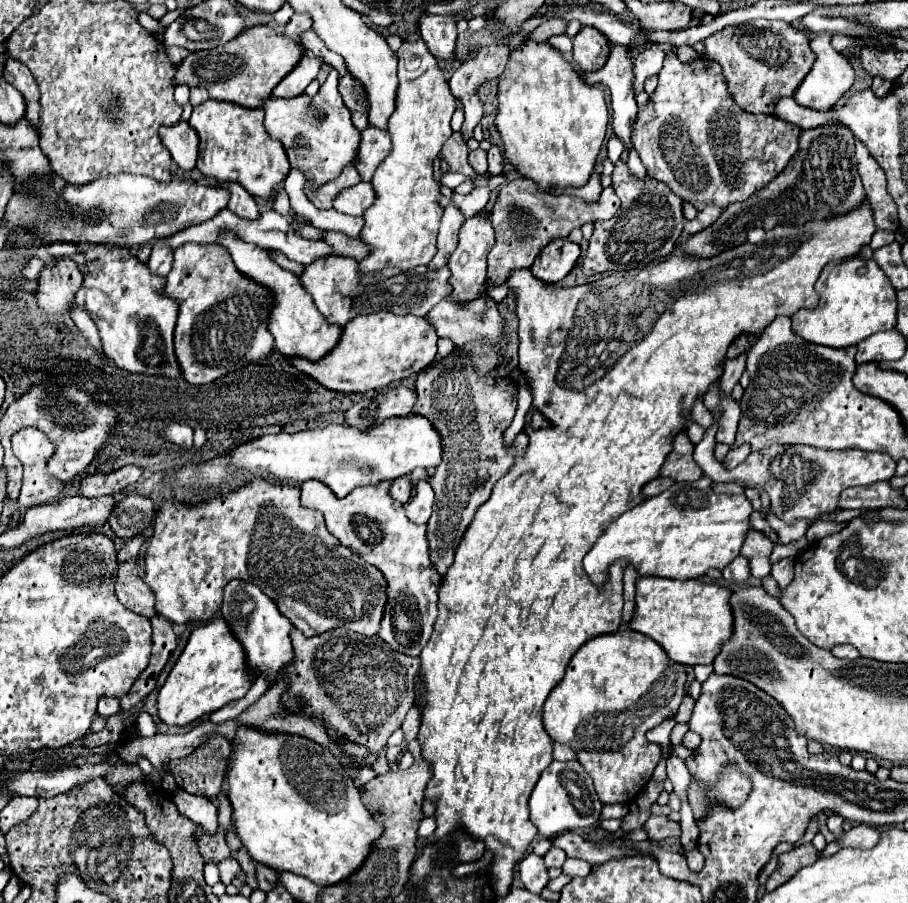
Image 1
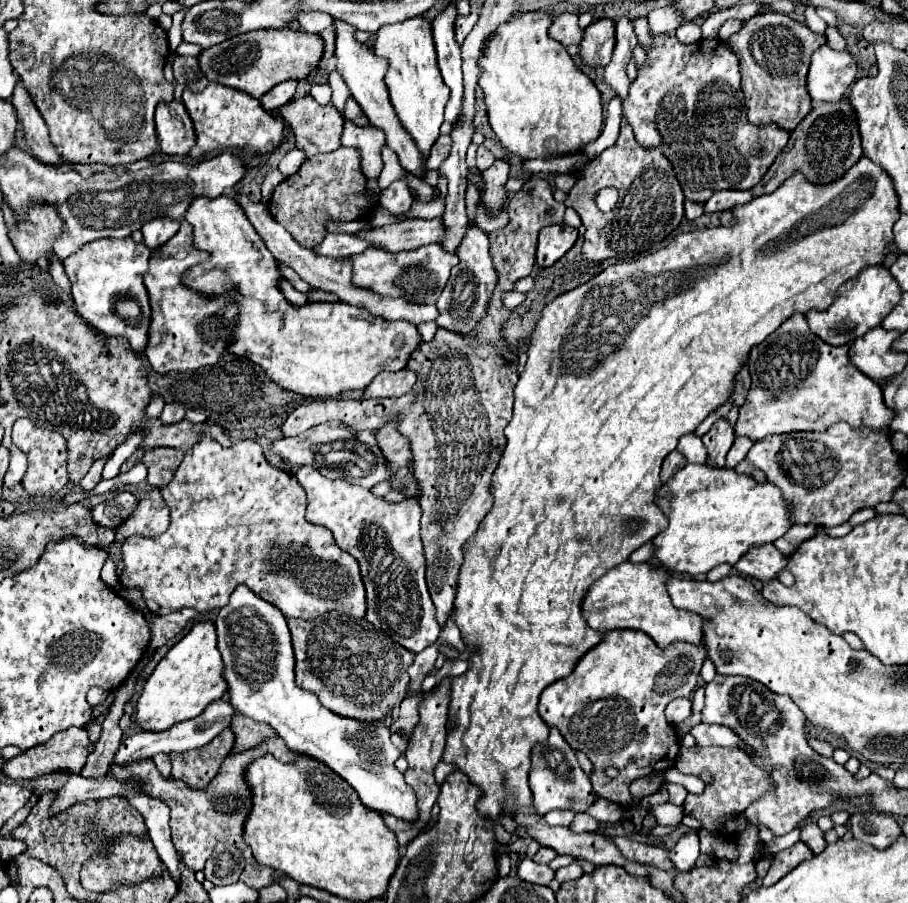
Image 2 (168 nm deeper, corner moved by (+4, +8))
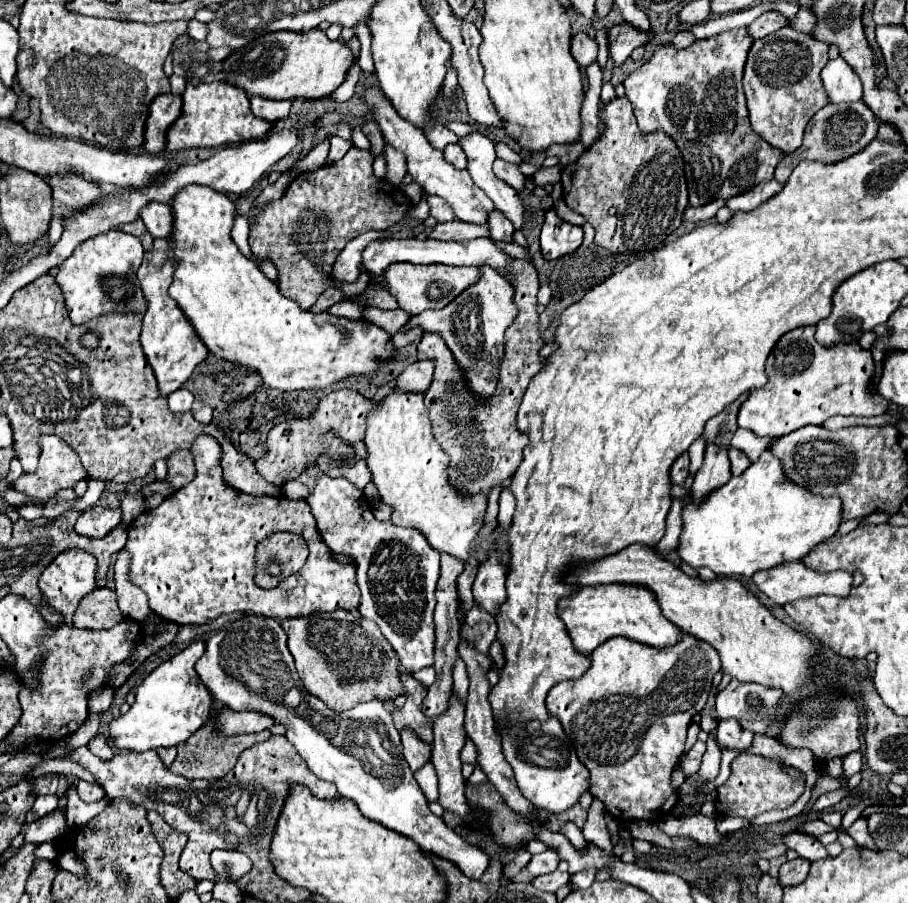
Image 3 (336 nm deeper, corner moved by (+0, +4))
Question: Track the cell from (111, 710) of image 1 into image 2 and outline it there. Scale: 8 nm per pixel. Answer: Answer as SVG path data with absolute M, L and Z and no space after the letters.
M92 688L90 692L88 692L88 704L92 706L92 708L96 708L96 706L100 706L100 704L104 704L104 700L108 698L108 690L102 690L102 688Z

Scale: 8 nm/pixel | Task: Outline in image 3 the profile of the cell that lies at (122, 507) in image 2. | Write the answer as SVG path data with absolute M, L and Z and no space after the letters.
M94 506L94 508L80 514L74 528L80 536L104 538L118 524L120 524L120 508L110 510L110 508L104 508L104 506Z

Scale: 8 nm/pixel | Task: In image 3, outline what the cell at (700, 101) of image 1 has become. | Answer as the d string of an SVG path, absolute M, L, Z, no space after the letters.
M734 28L722 34L716 34L706 40L696 40L686 50L676 50L670 44L654 52L654 56L632 72L626 80L626 96L632 102L634 116L642 132L664 130L678 144L684 156L684 174L690 192L690 206L704 206L716 198L732 198L752 190L762 180L774 178L776 164L784 158L784 152L770 146L762 140L750 126L748 108L742 92L742 74L748 50L754 38L748 34L748 28Z

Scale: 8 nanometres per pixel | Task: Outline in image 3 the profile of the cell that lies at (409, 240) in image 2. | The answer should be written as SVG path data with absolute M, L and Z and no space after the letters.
M452 220L446 224L436 224L430 238L436 240L452 240L452 242L464 242L464 240L474 240L474 238L488 238L490 236L490 228L484 226L476 226L476 224L468 224L468 222L460 222L460 220Z

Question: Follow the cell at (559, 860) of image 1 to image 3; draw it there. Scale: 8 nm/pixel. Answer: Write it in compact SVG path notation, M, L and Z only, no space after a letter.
M546 850L542 854L534 854L526 868L532 876L542 876L542 874L554 872L558 868L558 862L560 862L560 856L554 850Z

